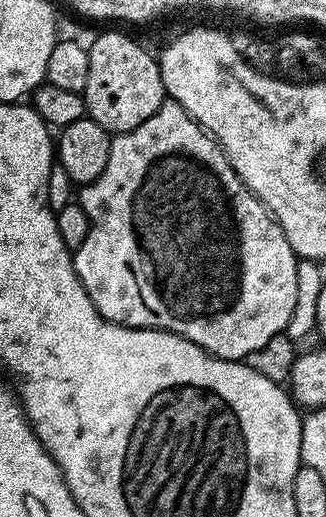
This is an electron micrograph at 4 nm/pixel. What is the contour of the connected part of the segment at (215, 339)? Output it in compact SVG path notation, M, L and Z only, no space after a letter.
M173 101L163 102L160 109L156 109L156 113L152 113L152 117L148 117L148 121L144 121L140 125L136 125L136 129L131 131L123 131L115 134L110 140L110 152L108 153L108 165L104 165L104 173L100 173L100 177L96 181L85 184L81 188L82 191L77 192L76 202L84 209L84 213L88 215L90 228L88 235L84 237L84 245L80 245L73 252L74 256L74 271L80 277L80 281L84 285L84 289L88 293L88 297L92 297L92 305L99 311L102 316L108 321L119 323L125 327L147 327L153 331L171 331L180 337L184 337L188 341L192 341L196 345L200 345L200 349L204 349L210 355L216 356L218 359L232 359L235 361L245 361L248 353L253 353L256 349L261 349L267 341L272 341L272 337L283 334L287 330L286 326L296 319L294 310L296 309L296 269L300 262L297 255L295 255L292 245L288 245L288 237L284 237L284 229L280 229L280 225L274 220L274 216L266 210L263 203L256 198L247 187L242 184L242 178L238 176L232 169L232 165L226 160L226 154L218 146L217 141L214 140L213 135L202 130L202 126L195 121L193 117L183 109L179 103Z

